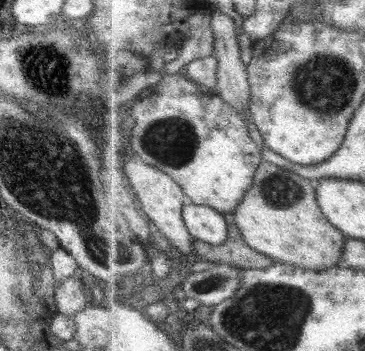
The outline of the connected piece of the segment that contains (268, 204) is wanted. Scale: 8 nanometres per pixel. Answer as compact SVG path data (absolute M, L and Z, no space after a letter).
M266 159L263 161L256 175L255 185L240 208L233 214L232 219L240 226L245 241L250 247L277 261L312 270L332 268L344 263L347 235L332 224L332 221L329 221L324 214L319 203L319 191L316 184L311 179L292 173L274 162Z

